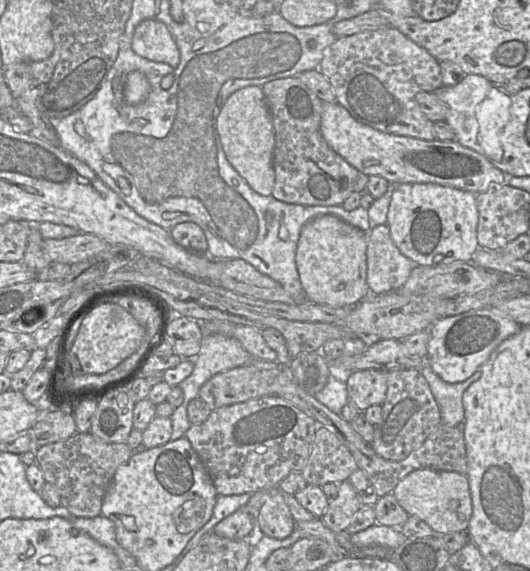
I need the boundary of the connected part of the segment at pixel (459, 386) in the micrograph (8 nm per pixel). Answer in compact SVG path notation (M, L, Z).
M424 364L420 372L428 382L438 404L442 423L455 427L462 421L464 422L463 393L481 377L481 371L477 370L467 380L454 384L443 381L428 364Z

